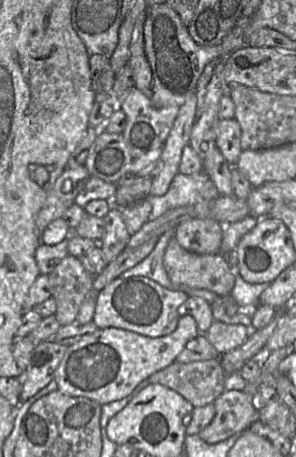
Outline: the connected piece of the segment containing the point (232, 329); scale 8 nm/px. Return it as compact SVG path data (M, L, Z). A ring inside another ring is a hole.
M214 320L204 334L217 352L222 355L241 346L249 337L249 329L241 324L228 324Z

